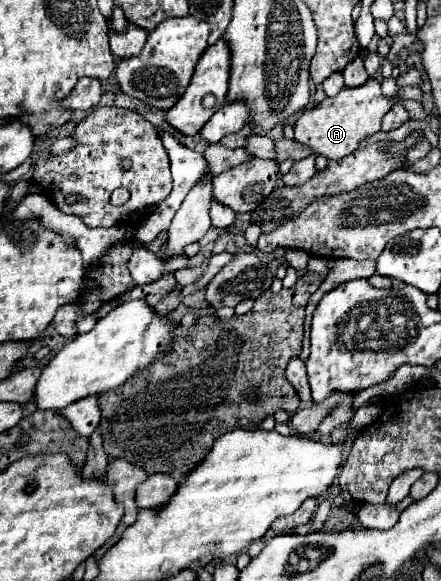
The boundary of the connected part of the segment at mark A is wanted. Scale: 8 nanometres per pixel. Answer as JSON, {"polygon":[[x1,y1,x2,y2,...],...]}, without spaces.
{"polygon":[[369,78,363,86,357,88,343,88,337,96,325,98,319,106,303,112,297,118,295,124,295,140,309,146,315,154,321,154,329,160,341,160,349,154,353,154,359,148,359,142,371,134,377,134,381,130,381,120,383,116,391,110,395,100,405,100,405,98,415,98,421,100,423,94,419,86,399,90,391,100,383,96,381,84,377,78]]}

